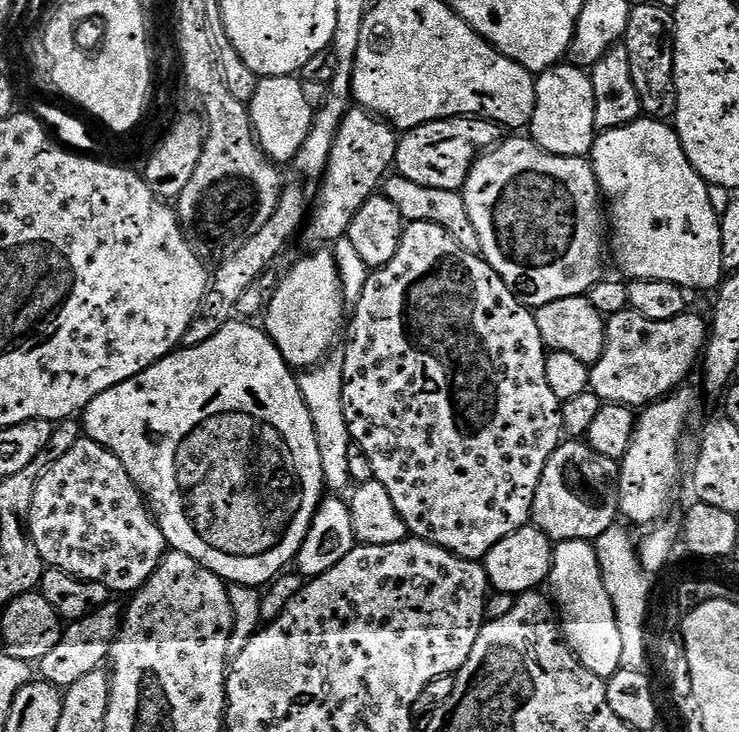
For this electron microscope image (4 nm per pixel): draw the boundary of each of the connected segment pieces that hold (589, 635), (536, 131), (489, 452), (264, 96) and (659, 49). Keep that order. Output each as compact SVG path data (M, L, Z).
M586 540L559 541L552 549L551 584L551 595L558 609L564 639L568 641L582 666L586 666L586 670L590 670L595 676L605 678L619 672L625 663L626 641L604 581L604 570L596 553L595 543Z
M561 62L536 76L536 110L530 136L538 147L555 156L587 157L598 135L594 86L591 75L583 67L568 63Z
M413 220L405 227L404 237L400 240L398 254L394 254L394 258L384 268L375 269L369 275L366 286L362 290L360 299L355 301L354 308L356 313L351 313L350 328L352 324L352 341L348 344L348 349L344 352L344 361L342 367L344 369L344 413L348 422L348 433L352 435L353 445L357 449L364 451L364 456L368 459L368 464L372 467L371 475L378 482L382 482L382 486L386 486L386 490L390 490L390 498L394 501L394 508L398 510L398 514L406 522L408 531L415 539L427 540L430 544L436 544L440 548L444 548L447 552L453 552L455 556L460 556L463 560L483 561L484 555L488 553L494 546L498 546L498 542L502 542L502 538L506 538L510 534L514 534L520 528L529 527L532 520L532 507L534 506L534 498L538 490L538 482L542 482L542 476L546 470L546 466L550 462L556 448L562 442L565 435L564 423L562 422L562 414L560 409L562 402L558 398L558 394L554 394L554 390L550 388L550 378L546 376L546 368L548 366L549 349L544 343L542 334L538 330L538 322L536 321L536 313L529 308L511 288L508 287L506 281L500 277L489 265L483 255L475 252L467 252L464 247L442 226L431 224L430 222L422 222L421 220Z
M266 76L256 85L256 93L247 105L256 140L269 160L277 165L295 161L312 129L314 108L303 94L303 86L296 76Z
M655 2L636 4L633 7L628 28L624 32L623 47L630 54L630 66L634 70L634 82L638 86L643 115L654 120L671 121L676 114L676 53L674 33L676 18L673 9L663 8Z

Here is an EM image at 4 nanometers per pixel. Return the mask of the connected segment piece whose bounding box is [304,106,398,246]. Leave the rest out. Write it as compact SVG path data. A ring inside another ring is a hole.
M359 106L353 109L353 112L347 111L340 121L328 168L322 177L324 185L316 196L316 205L313 208L311 205L307 217L308 229L304 236L310 243L316 244L312 246L328 246L341 239L347 233L354 214L358 214L365 202L377 195L396 162L397 129L387 120Z

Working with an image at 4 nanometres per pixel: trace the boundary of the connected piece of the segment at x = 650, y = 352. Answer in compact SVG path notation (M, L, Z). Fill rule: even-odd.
M631 310L609 316L606 320L604 349L590 368L591 391L595 392L601 402L608 403L609 400L612 404L628 404L624 406L632 410L640 410L649 404L656 403L657 400L665 399L683 385L680 383L691 374L696 360L698 364L708 343L709 335L709 321L705 317L703 320L695 310L689 310L678 318L669 320L651 320L640 312Z

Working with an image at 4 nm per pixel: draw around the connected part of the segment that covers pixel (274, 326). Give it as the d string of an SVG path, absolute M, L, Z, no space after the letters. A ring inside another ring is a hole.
M328 250L313 252L316 253L302 257L281 278L276 293L273 296L271 293L267 301L265 320L262 320L263 327L278 346L284 361L296 370L308 370L319 365L332 340L339 334L340 327L346 324L346 297L344 287L340 284L335 255Z

